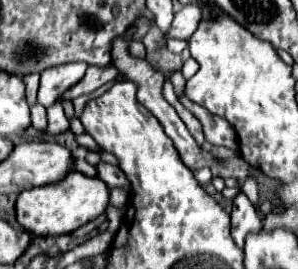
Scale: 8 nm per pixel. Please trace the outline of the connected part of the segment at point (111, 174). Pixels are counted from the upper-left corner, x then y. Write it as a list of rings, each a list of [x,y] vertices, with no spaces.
[[[101,161],[101,163],[97,165],[97,171],[99,171],[99,179],[101,179],[101,181],[105,181],[109,189],[113,189],[113,187],[125,187],[127,191],[131,189],[131,185],[129,185],[129,181],[127,181],[125,173],[121,173],[121,169],[119,169],[119,167],[109,165],[109,163],[103,163],[103,161]]]

